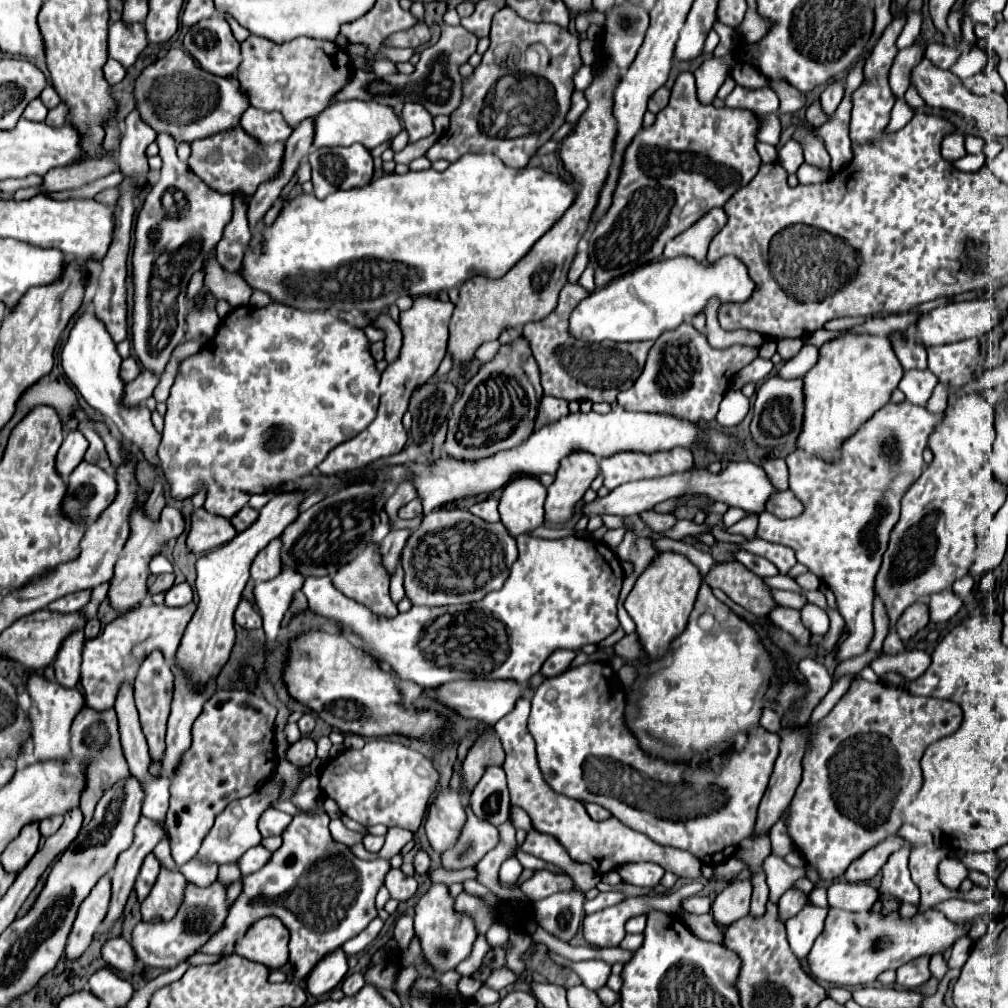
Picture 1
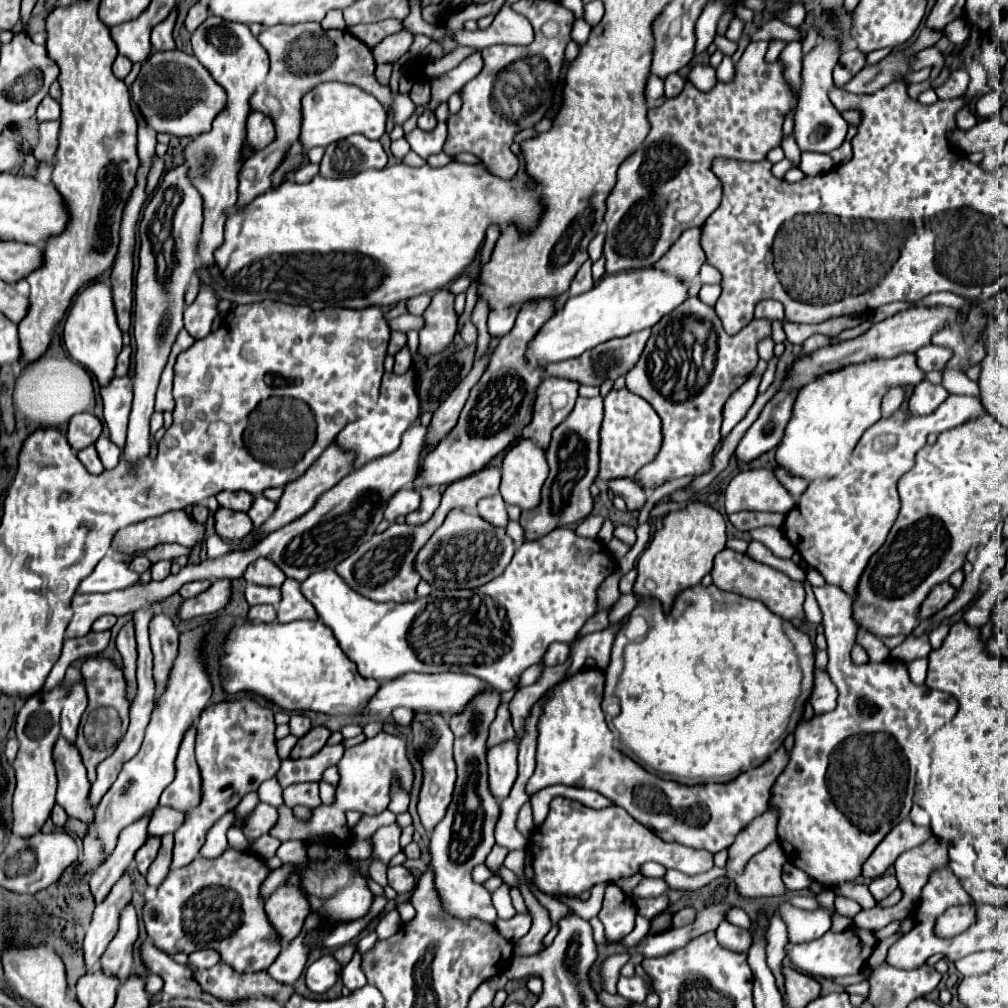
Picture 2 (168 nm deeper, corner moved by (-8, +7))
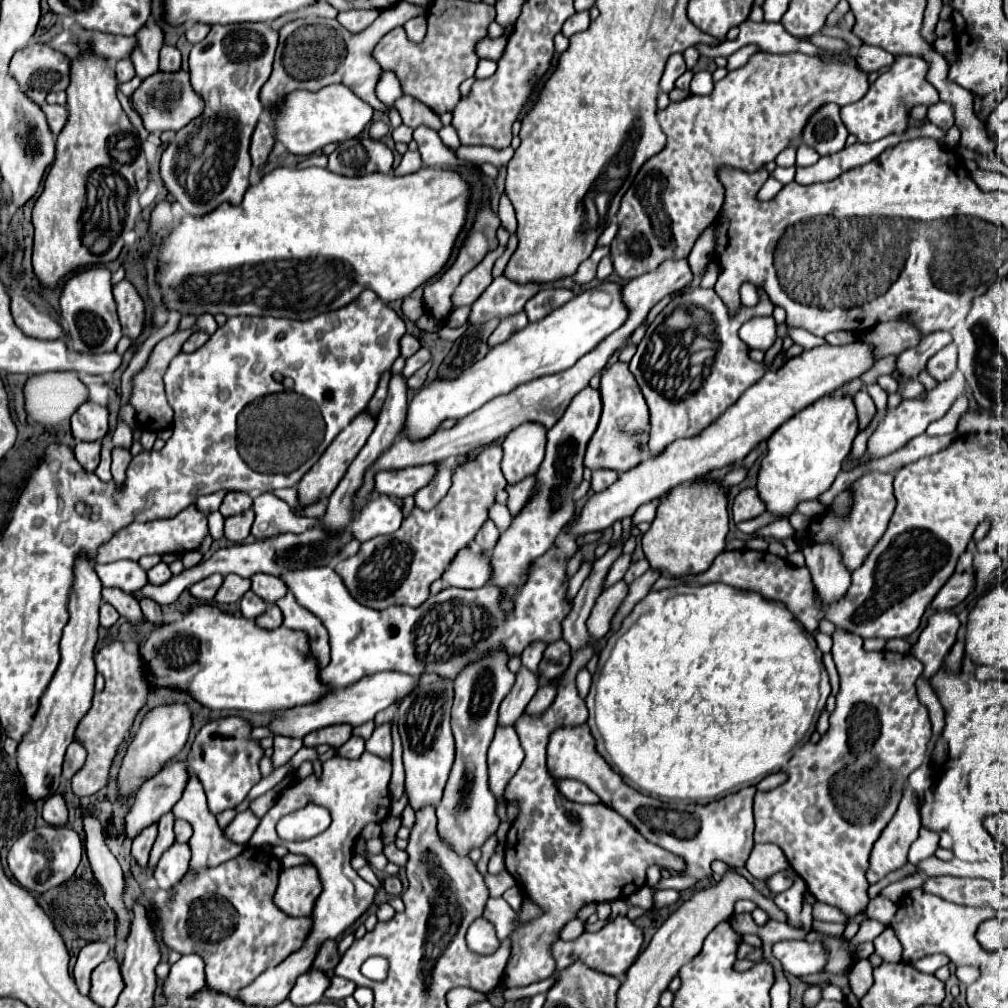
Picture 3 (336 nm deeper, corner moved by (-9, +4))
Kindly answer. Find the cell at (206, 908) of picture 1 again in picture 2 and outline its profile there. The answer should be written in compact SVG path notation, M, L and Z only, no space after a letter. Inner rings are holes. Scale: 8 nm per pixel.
M228 849L218 859L196 857L190 865L170 871L152 901L146 901L142 919L152 943L168 953L192 953L196 949L216 949L224 963L250 973L268 969L278 957L282 943L266 921L264 901L258 897L260 883L268 869L260 857Z

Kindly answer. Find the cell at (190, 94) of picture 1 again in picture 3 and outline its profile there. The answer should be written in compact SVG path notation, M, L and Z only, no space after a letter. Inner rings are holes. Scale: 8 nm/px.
M181 70L175 74L157 72L155 76L149 76L143 80L143 84L135 90L131 96L133 108L143 120L145 130L149 132L165 132L165 130L179 130L185 124L189 124L195 116L199 116L199 110L203 110L203 100L195 94L195 90L189 84L189 72Z

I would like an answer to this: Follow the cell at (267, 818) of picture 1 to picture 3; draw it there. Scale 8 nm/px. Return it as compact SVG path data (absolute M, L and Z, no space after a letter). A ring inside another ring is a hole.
M245 810L245 812L239 812L233 818L233 822L227 824L227 828L223 828L223 834L235 844L247 844L253 828L257 828L257 824L259 824L259 818L255 818L253 812Z

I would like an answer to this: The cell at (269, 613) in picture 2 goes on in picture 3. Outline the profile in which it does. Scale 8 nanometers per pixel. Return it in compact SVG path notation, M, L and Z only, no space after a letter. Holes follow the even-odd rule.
M273 604L273 606L269 606L261 616L255 618L255 624L261 626L261 628L267 628L267 630L275 630L275 628L279 628L279 626L283 624L283 614L281 614L281 610Z

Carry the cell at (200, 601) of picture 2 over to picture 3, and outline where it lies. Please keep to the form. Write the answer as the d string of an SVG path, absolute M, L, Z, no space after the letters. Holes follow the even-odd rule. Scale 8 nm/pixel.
M229 574L229 576L225 576L225 582L223 582L223 586L219 588L219 592L217 592L217 596L215 596L215 602L219 602L219 604L233 604L233 602L237 602L249 588L251 588L251 580L241 578L241 576L235 576L235 574Z

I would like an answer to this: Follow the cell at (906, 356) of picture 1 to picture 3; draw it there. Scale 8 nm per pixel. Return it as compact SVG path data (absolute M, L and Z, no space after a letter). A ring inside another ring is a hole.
M947 344L935 356L931 356L931 360L927 362L927 370L937 382L947 380L957 370L957 346Z

